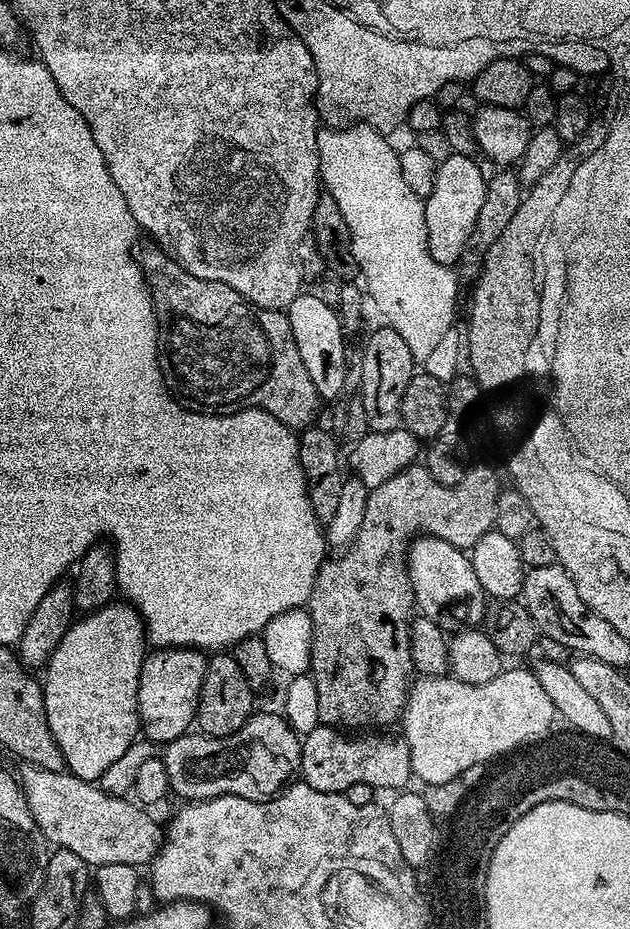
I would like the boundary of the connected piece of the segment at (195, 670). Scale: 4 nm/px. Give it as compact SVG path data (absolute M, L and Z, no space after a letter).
M161 648L145 655L138 690L138 714L140 732L153 745L169 744L185 735L191 729L188 727L193 727L208 661L209 657L198 648Z

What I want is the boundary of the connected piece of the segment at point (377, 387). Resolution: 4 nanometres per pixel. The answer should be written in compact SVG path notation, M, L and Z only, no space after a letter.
M382 324L368 338L362 358L362 393L360 399L366 409L368 428L373 432L394 430L401 425L401 402L406 386L416 370L410 346L387 324Z

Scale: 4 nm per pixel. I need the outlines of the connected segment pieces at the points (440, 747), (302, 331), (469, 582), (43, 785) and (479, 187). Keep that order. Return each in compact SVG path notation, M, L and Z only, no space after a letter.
M505 667L490 682L471 684L457 680L455 676L426 676L417 679L408 690L408 701L404 704L402 725L403 739L408 742L412 771L421 785L450 782L458 778L471 767L483 764L483 759L493 753L514 751L520 740L533 737L536 740L547 737L552 719L558 713L554 702L550 702L550 694L542 690L542 682L538 682L535 671L524 668Z
M301 294L288 304L286 315L298 354L302 354L302 362L306 362L306 374L310 374L310 382L314 382L314 390L318 390L321 401L338 399L348 384L348 352L344 349L346 333L337 309L328 306L322 298Z
M417 535L408 545L408 577L419 615L430 618L430 622L445 630L483 625L486 597L465 549L455 548L437 536Z
M33 764L19 765L18 779L24 789L24 797L30 806L30 814L34 814L34 822L42 830L44 839L49 845L56 848L70 850L70 854L78 854L82 862L86 862L93 869L98 866L111 866L114 862L126 862L137 866L147 865L156 857L156 851L164 842L164 832L147 816L145 809L139 803L133 802L124 796L112 796L104 792L91 780L83 780L73 776L71 772L55 772L42 770Z
M452 153L450 158L436 165L434 190L430 190L424 200L424 213L430 254L439 264L452 266L463 257L474 222L478 222L478 213L482 211L482 202L486 198L486 172L476 162L471 156Z

